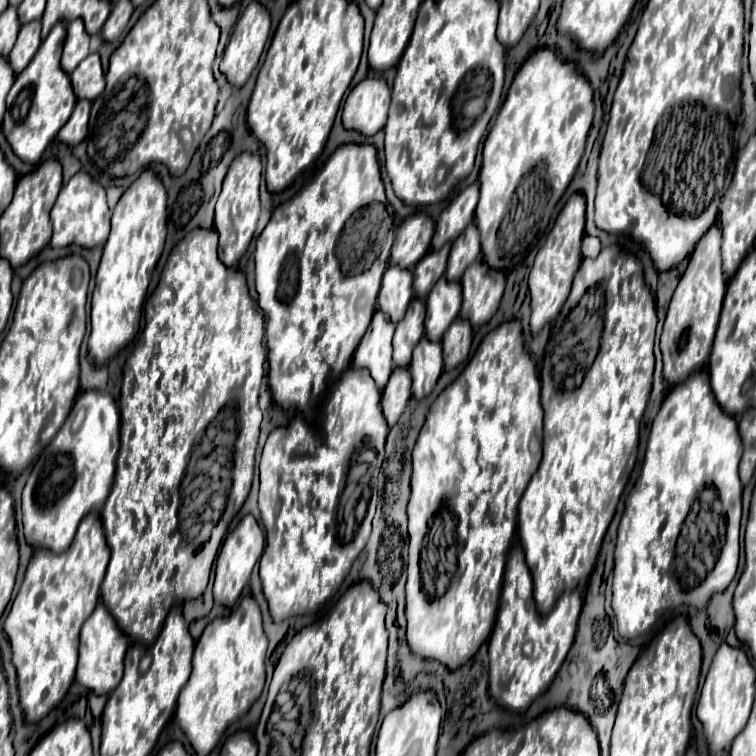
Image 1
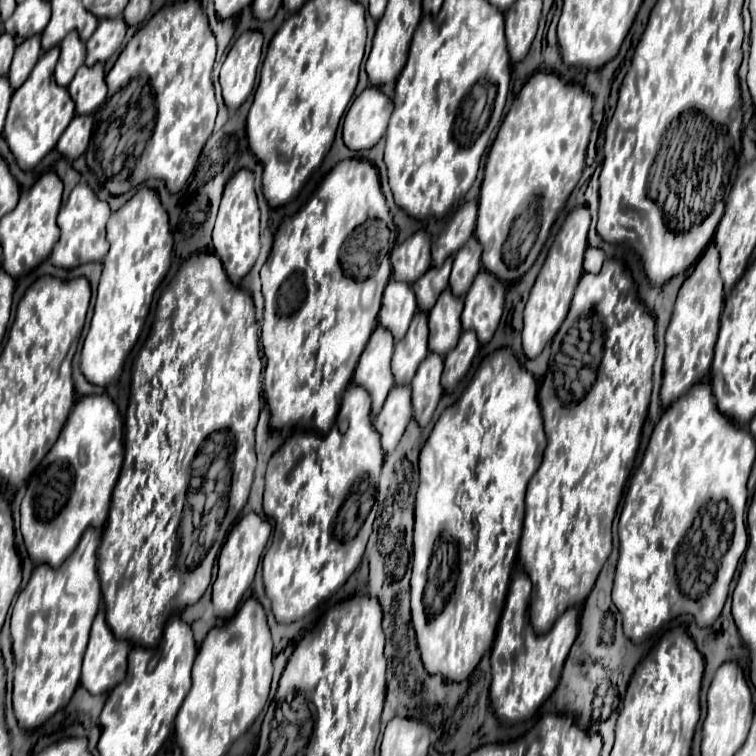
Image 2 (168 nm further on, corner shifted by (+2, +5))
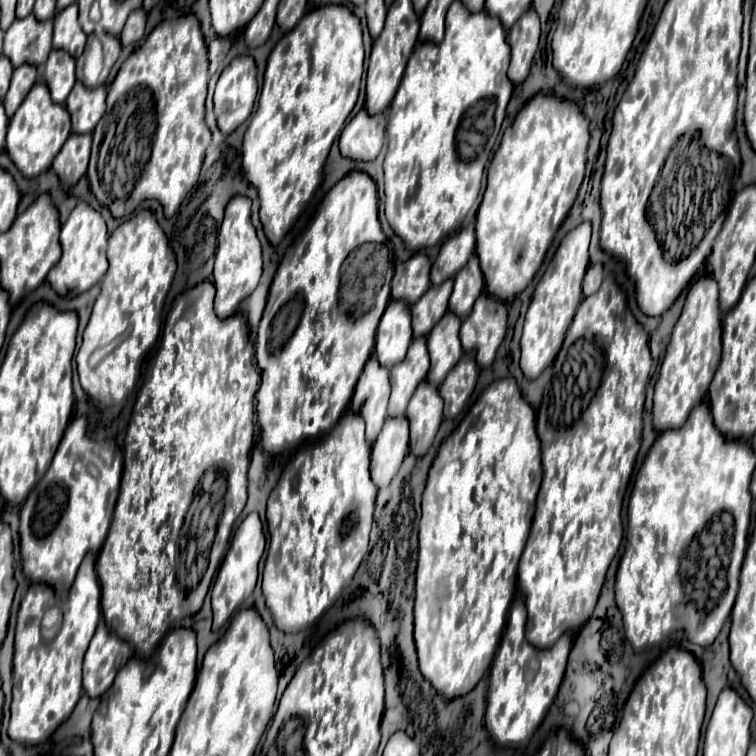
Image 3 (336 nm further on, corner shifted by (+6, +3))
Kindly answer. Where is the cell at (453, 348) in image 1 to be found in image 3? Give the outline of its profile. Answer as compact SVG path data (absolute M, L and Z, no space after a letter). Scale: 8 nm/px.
M473 351L463 353L457 367L453 367L453 371L449 371L445 381L439 385L439 395L445 401L445 417L455 419L457 415L461 415L467 405L467 399L475 389L477 371L479 367L473 359Z

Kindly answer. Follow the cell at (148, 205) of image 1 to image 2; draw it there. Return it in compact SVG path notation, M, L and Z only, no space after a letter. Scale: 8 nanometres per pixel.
M141 189L115 211L107 223L107 241L111 249L103 261L95 315L81 349L81 373L93 385L107 387L123 373L123 363L137 343L151 309L153 295L171 267L173 235L167 213L151 189Z

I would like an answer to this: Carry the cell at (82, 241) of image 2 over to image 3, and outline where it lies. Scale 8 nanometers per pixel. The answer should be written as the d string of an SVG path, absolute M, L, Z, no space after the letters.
M79 201L75 205L75 209L71 211L69 219L61 225L61 249L63 249L63 255L53 265L53 269L49 271L47 281L51 283L51 287L59 295L75 297L75 295L87 291L107 271L105 247L107 247L107 227L105 227L105 219L91 205L87 205L85 201Z

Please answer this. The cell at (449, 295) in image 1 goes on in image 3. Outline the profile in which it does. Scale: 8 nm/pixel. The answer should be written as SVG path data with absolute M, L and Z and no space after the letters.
M447 311L441 321L427 335L427 349L431 357L431 369L427 373L427 381L433 385L441 385L447 371L461 359L463 349L459 341L461 319Z

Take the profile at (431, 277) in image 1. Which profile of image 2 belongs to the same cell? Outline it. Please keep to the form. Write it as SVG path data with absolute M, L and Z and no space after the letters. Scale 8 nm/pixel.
M447 259L443 263L443 267L439 267L439 269L431 267L429 273L425 273L425 277L421 277L419 281L413 283L419 311L429 313L429 309L433 309L437 297L443 293L443 289L447 289L449 273L451 273L451 261L453 259Z

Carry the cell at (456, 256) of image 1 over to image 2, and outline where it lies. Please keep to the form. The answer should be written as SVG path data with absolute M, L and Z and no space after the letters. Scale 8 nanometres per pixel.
M471 237L469 243L455 255L453 271L451 271L451 279L449 279L451 291L457 297L467 295L467 291L473 285L479 271L481 271L481 243L475 237Z

